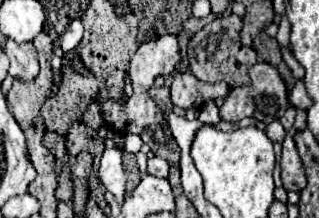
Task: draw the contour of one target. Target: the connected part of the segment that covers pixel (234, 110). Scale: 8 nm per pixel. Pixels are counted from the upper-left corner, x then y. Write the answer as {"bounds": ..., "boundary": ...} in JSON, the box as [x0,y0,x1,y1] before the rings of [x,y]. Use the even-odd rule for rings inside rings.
{"bounds":[220,61,290,123],"boundary":[[[258,61],[256,65],[250,67],[250,79],[252,79],[252,83],[248,87],[238,87],[238,89],[230,91],[230,95],[226,97],[226,101],[220,107],[220,119],[224,119],[228,123],[238,123],[244,117],[256,117],[264,123],[272,123],[274,119],[280,119],[284,115],[284,111],[290,107],[286,85],[276,67],[268,65],[266,61]]]}

